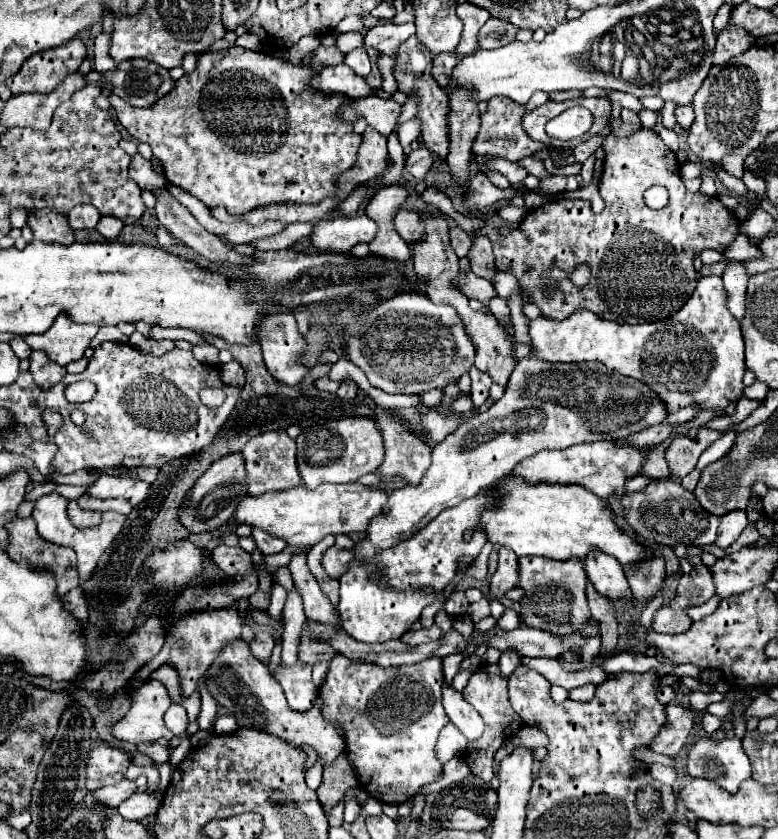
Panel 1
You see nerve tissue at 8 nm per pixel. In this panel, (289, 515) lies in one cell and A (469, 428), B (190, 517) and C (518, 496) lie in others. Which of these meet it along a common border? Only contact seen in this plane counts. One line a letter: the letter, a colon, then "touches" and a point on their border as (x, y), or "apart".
A: touches (379, 514)
B: touches (237, 505)
C: apart

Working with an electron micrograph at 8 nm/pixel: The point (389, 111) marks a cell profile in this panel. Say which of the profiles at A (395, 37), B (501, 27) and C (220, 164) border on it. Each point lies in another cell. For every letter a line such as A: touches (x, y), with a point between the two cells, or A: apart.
A: apart
B: apart
C: touches (338, 113)

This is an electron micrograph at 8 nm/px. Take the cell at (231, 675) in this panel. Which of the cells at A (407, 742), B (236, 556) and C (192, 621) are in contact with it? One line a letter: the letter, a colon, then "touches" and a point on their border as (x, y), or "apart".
A: touches (321, 710)
B: apart
C: touches (221, 651)

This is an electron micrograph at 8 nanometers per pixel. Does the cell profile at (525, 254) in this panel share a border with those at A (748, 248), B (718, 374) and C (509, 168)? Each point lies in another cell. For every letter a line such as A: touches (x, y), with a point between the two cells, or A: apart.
A: touches (731, 242)
B: touches (616, 321)
C: apart

